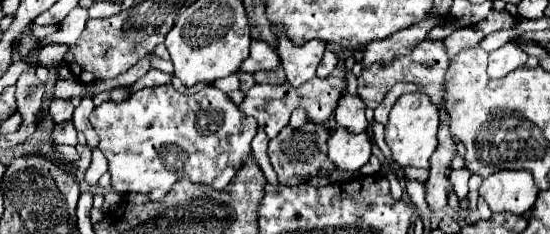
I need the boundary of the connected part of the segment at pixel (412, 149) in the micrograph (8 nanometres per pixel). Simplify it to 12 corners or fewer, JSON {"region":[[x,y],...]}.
{"region":[[421,91],[391,109],[385,141],[401,167],[429,169],[439,105]]}

